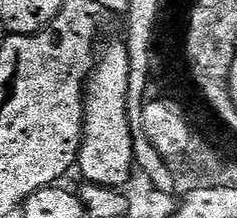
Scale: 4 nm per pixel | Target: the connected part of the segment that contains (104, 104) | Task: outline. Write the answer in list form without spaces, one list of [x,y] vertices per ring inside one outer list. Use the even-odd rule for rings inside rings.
[[[124,42],[100,52],[85,88],[85,131],[77,154],[76,170],[86,183],[121,189],[130,182],[135,166],[127,117],[129,55]],[[102,54],[102,55],[101,55]]]

